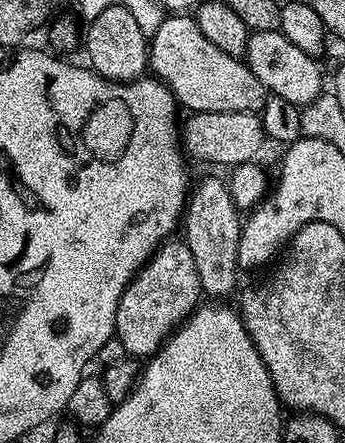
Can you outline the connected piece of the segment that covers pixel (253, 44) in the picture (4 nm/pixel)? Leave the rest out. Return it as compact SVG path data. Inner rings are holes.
M252 31L247 39L245 61L262 86L282 102L302 108L324 93L323 74L315 63L316 59L302 52L301 48L282 34L282 31Z

